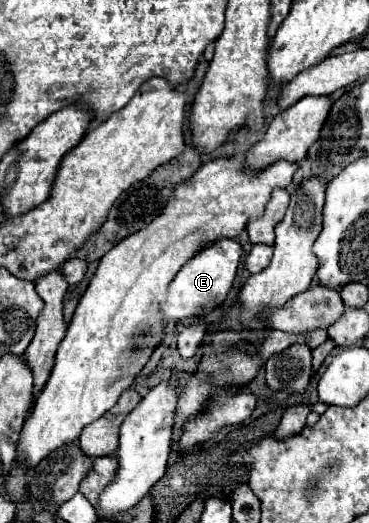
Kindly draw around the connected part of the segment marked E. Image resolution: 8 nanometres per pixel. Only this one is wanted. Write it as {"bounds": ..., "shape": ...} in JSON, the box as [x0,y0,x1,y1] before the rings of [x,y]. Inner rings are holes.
{"bounds":[163,239,241,323],"shape":[[[221,239],[221,241],[201,249],[193,259],[189,259],[181,267],[181,271],[175,275],[173,283],[169,285],[167,301],[163,305],[165,323],[187,321],[187,319],[203,315],[203,313],[211,311],[215,305],[219,305],[233,285],[233,279],[235,279],[237,267],[239,267],[239,259],[241,259],[241,245],[235,239]]]}

